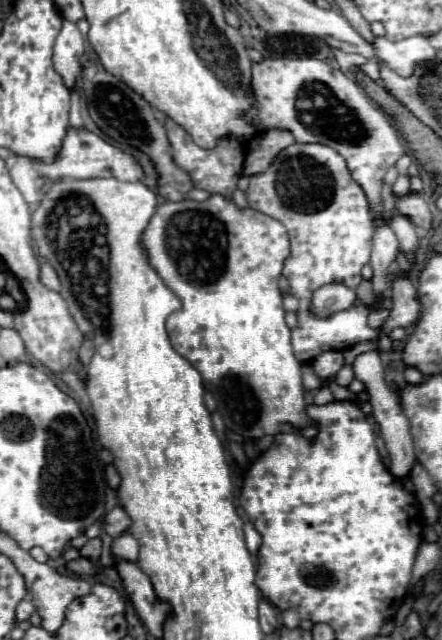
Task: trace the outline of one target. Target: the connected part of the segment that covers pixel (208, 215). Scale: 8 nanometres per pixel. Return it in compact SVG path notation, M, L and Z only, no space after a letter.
M212 194L204 202L182 200L160 204L144 230L144 250L148 250L152 268L182 302L182 308L166 320L172 348L200 370L204 388L216 398L224 424L246 438L302 432L304 438L314 440L318 426L306 414L302 364L292 352L290 328L284 322L282 294L278 288L284 260L290 254L286 228L258 210L240 210L234 202Z

